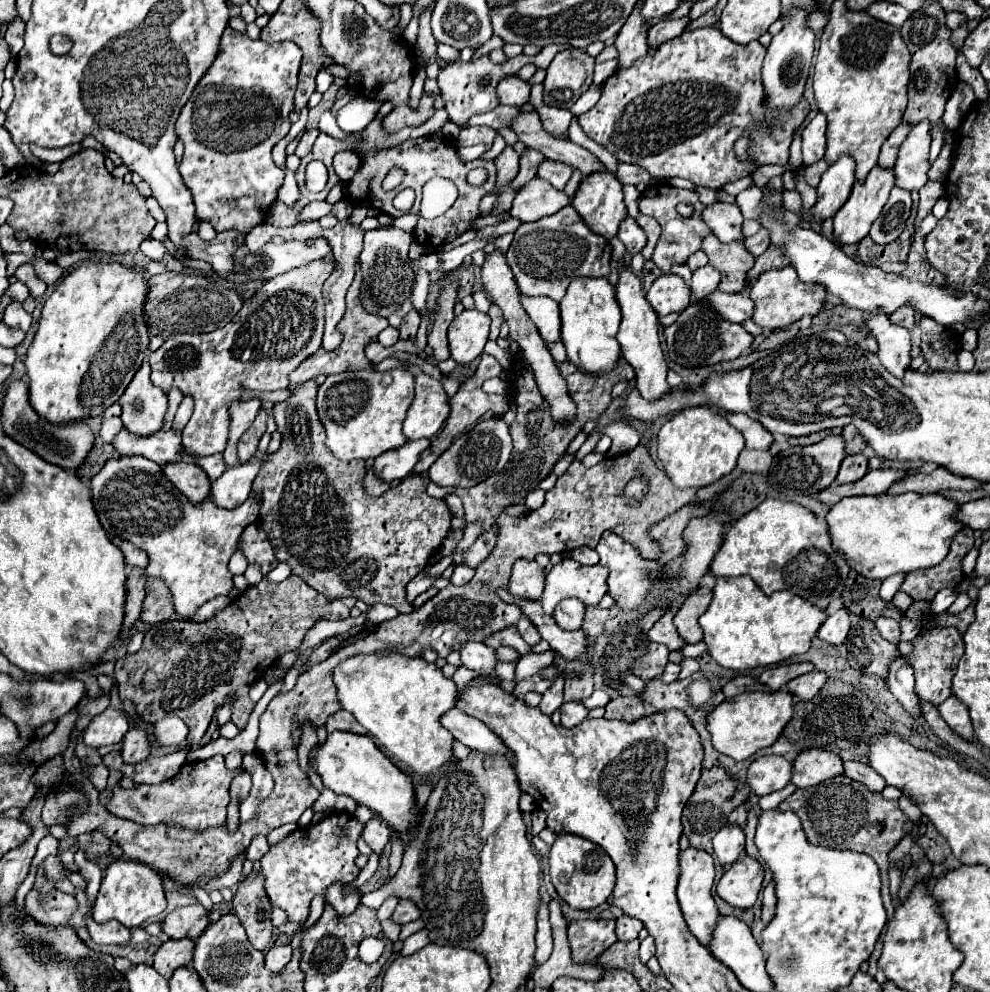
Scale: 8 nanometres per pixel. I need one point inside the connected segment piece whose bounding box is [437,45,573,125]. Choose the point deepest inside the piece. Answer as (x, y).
(467, 88)

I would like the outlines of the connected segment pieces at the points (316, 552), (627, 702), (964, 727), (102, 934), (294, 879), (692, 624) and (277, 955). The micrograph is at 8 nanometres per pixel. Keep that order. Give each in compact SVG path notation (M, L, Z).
M307 381L293 387L287 401L273 405L277 431L281 433L281 447L265 459L259 475L253 481L253 495L261 493L259 521L273 545L275 557L287 563L293 575L299 575L315 591L329 599L355 597L367 605L387 603L399 613L411 613L413 603L405 599L407 583L427 565L433 553L441 547L451 527L451 511L443 499L433 499L425 493L427 477L405 477L397 487L385 495L373 497L365 491L365 461L355 459L343 463L333 457L325 445L325 429L315 409L317 383Z
M617 695L605 707L605 719L609 721L617 719L617 721L631 723L641 717L645 717L645 707L637 697L631 695Z
M949 697L945 699L939 707L941 717L947 721L947 725L965 741L973 739L973 725L971 725L971 717L969 717L969 709L957 699L957 697Z
M87 915L87 927L93 941L101 945L123 945L123 943L129 943L131 939L131 931L117 921L101 925L101 923L95 923L91 915Z
M333 813L319 823L307 827L297 827L287 839L273 845L267 855L261 859L261 869L265 875L265 891L273 905L287 913L287 919L293 923L305 923L309 915L309 903L317 893L333 881L351 883L359 875L355 857L359 855L357 839L363 825L347 813Z
M697 587L697 591L689 593L679 611L673 617L673 623L685 643L699 643L701 641L701 627L697 619L705 613L705 607L711 599L711 587Z
M273 945L265 955L265 967L269 971L283 969L291 961L291 947L289 945Z

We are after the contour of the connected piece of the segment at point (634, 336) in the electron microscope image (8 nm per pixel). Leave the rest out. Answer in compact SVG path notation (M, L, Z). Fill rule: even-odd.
M621 259L617 263L617 269L619 269L619 281L615 285L615 297L617 297L617 303L619 303L621 313L623 313L617 341L621 345L623 359L635 369L635 387L639 389L643 399L653 401L653 399L659 399L661 395L665 395L669 391L669 385L665 381L667 361L663 357L663 349L661 349L661 343L657 337L659 319L657 319L657 313L653 311L653 307L649 305L649 301L645 299L641 279L629 269L625 259Z

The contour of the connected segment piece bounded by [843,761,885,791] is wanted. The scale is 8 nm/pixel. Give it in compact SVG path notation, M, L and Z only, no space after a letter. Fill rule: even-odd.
M843 761L845 767L845 775L849 775L851 779L865 783L871 791L881 791L885 787L885 779L881 779L881 775L877 775L869 765L859 763L859 761Z

